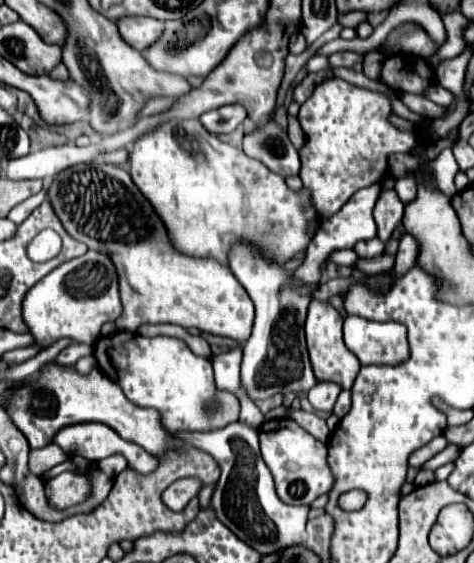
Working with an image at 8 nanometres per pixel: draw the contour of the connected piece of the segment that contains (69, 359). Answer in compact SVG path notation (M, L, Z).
M71 343L69 347L65 347L65 349L53 359L53 363L55 363L55 365L61 365L61 367L71 367L71 365L75 365L81 357L89 357L89 355L93 355L93 347L91 347L91 345Z

